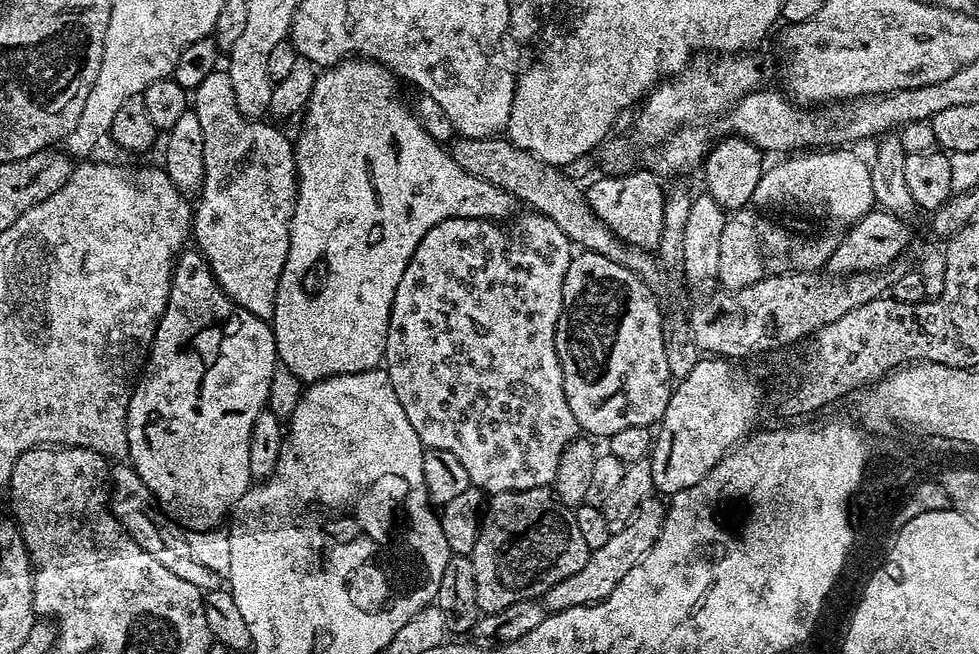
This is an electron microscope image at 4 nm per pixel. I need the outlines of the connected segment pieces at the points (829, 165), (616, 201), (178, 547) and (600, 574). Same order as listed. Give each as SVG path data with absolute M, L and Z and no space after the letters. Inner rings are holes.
M847 147L827 150L804 150L789 155L773 168L765 167L754 189L751 203L760 210L772 210L781 204L784 208L813 208L825 212L832 220L860 220L876 204L871 186L869 161L855 156Z
M629 170L623 174L604 174L601 180L587 185L588 204L602 223L614 233L619 240L630 246L656 250L662 236L664 198L661 177L651 170L635 172Z
M120 462L111 469L110 472L110 507L112 515L118 523L146 550L146 554L152 555L157 562L162 562L170 574L182 578L182 582L190 582L190 586L198 586L201 592L214 592L221 587L222 578L214 574L214 570L209 570L207 566L202 566L198 558L190 550L188 532L181 528L175 520L168 517L168 513L163 508L154 503L153 497L149 495L146 482L138 478L138 474L132 469L131 463Z
M660 498L644 500L626 527L614 532L610 538L606 538L606 543L602 546L591 549L586 566L582 566L578 574L570 574L570 578L562 578L558 586L550 586L550 590L542 597L542 603L549 613L570 610L579 604L597 604L610 594L610 590L614 590L614 586L618 586L618 582L622 582L624 575L633 566L638 566L638 562L646 558L650 546L658 542L658 534L662 534L664 525L666 504L665 501L656 499Z

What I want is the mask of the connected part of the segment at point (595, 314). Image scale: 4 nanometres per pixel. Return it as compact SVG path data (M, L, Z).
M577 251L566 270L562 286L562 314L556 327L558 362L562 366L562 382L566 402L574 410L574 418L589 437L607 438L626 430L629 426L647 428L659 422L666 410L666 402L674 390L663 346L665 313L651 292L649 281L638 274L602 258L602 254Z

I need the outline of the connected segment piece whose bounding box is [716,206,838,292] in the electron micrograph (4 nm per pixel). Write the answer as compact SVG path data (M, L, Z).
M747 206L733 211L725 219L716 275L721 289L737 292L746 286L754 286L754 282L762 282L762 278L767 276L777 276L783 272L814 272L823 269L830 254L834 254L837 237L803 236L800 232L791 232L775 224L768 216L771 215Z

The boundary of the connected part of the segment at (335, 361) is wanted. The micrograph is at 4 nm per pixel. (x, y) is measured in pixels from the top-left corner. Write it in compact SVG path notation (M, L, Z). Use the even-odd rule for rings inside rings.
M345 58L339 64L325 68L317 75L312 93L302 112L304 129L294 136L294 151L296 154L296 205L292 215L292 229L290 230L290 250L286 254L286 266L282 270L282 278L278 282L278 294L274 314L270 321L276 355L279 363L288 368L305 385L315 384L318 380L325 380L331 376L354 374L355 372L369 372L372 368L381 367L388 333L388 319L394 302L394 290L398 290L398 282L402 282L402 274L422 238L438 222L453 218L470 218L471 220L490 220L504 222L512 212L514 197L498 186L488 184L482 178L474 178L450 155L449 149L440 144L418 123L407 103L396 97L397 77L391 68L378 64L371 58Z

